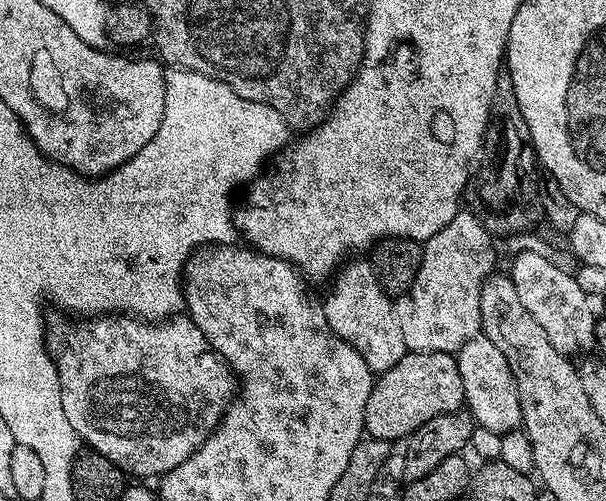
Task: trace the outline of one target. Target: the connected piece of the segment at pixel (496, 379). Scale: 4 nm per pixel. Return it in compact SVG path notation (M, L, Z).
M478 333L465 340L465 344L455 354L457 368L461 372L461 380L465 384L463 401L466 409L480 427L492 430L495 436L508 434L510 430L520 429L523 421L519 389L515 383L513 372L509 368L509 360L497 349L497 344Z

